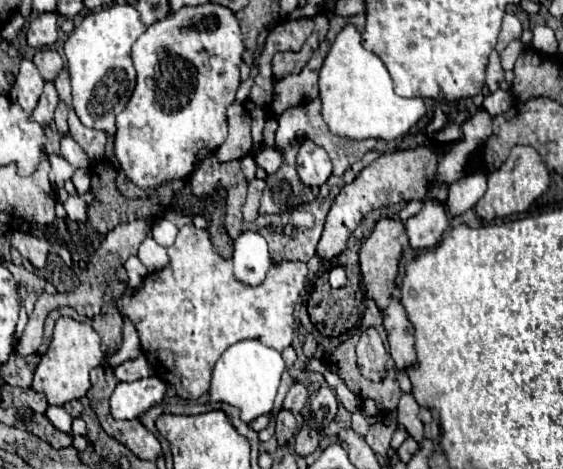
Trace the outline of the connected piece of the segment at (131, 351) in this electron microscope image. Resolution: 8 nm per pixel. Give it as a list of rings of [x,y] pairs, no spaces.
[[[123,317],[123,345],[121,349],[109,357],[109,365],[117,367],[119,363],[127,361],[127,359],[135,359],[137,355],[141,355],[141,345],[139,345],[139,337],[135,331],[135,325],[131,325],[131,321],[127,321],[127,317]]]

